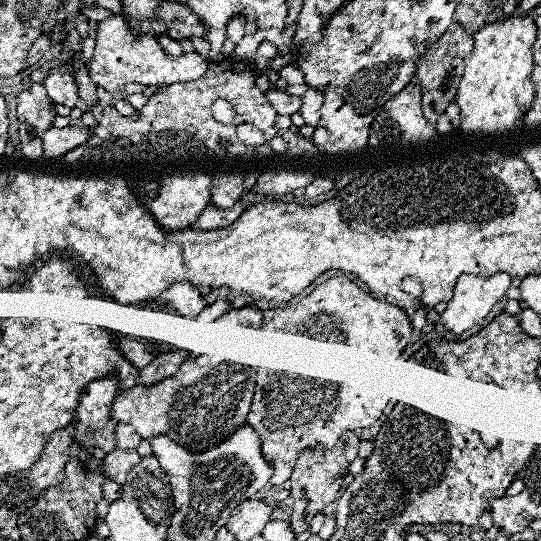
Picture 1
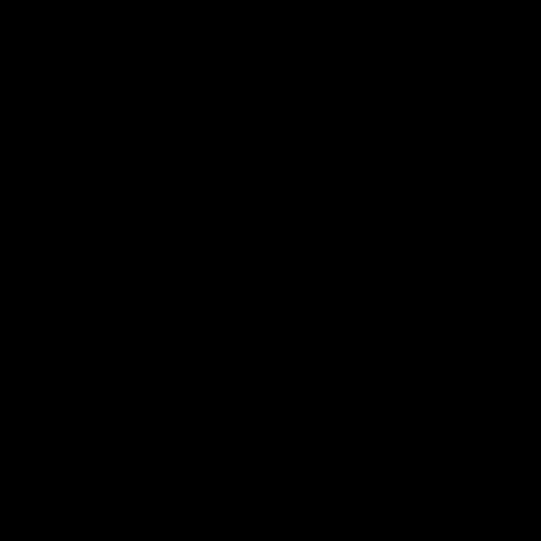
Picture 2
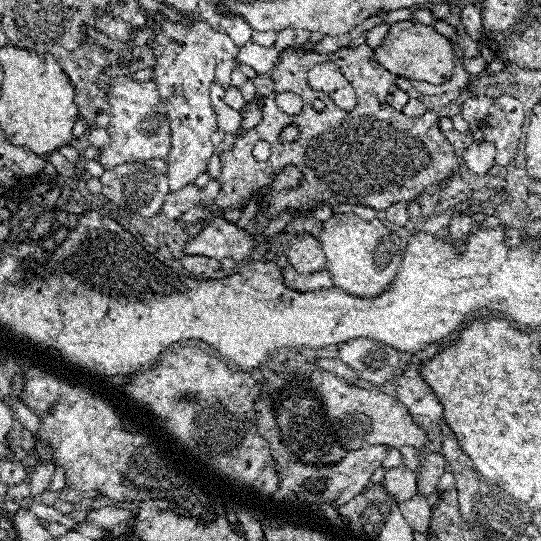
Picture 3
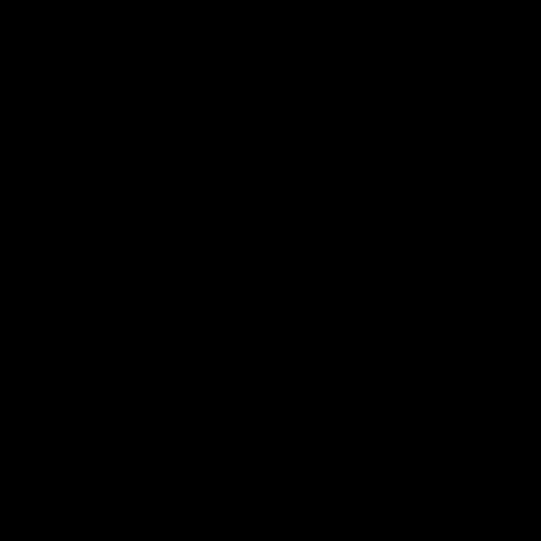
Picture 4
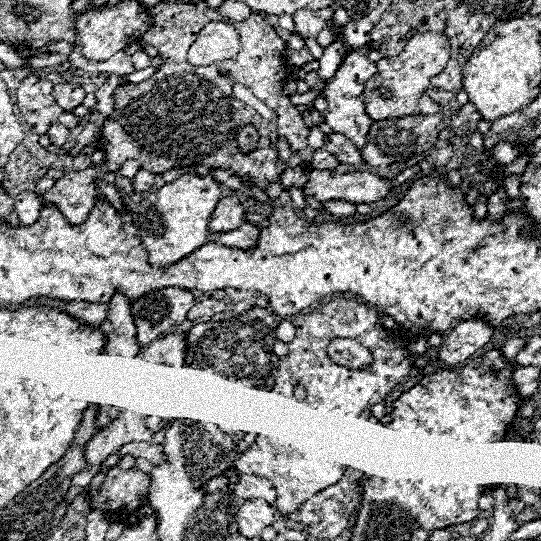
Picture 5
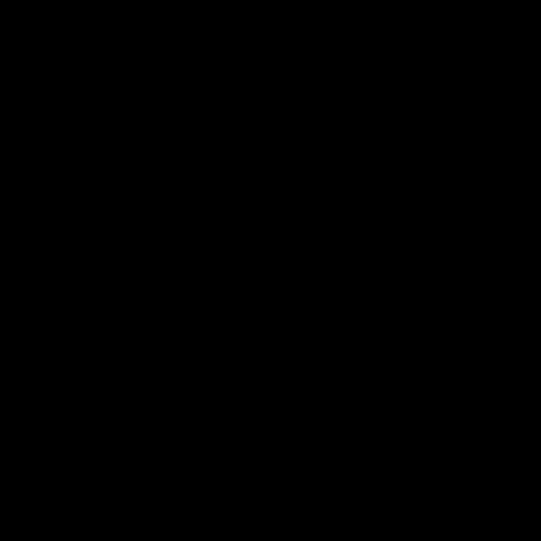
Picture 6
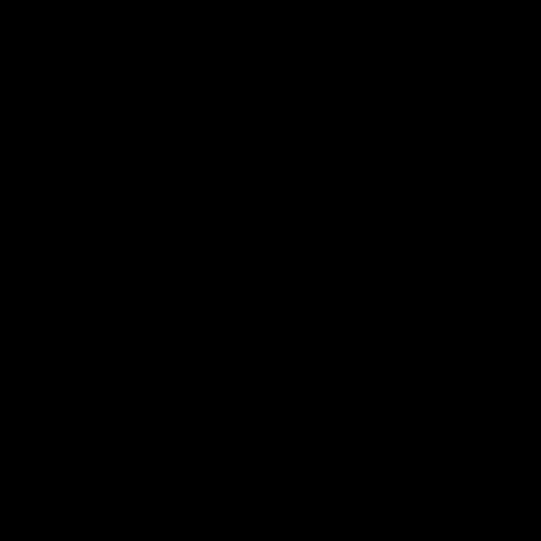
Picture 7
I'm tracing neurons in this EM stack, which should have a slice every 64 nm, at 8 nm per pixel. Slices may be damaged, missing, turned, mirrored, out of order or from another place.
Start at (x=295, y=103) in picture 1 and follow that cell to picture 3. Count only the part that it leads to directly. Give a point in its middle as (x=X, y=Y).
(x=233, y=97)

